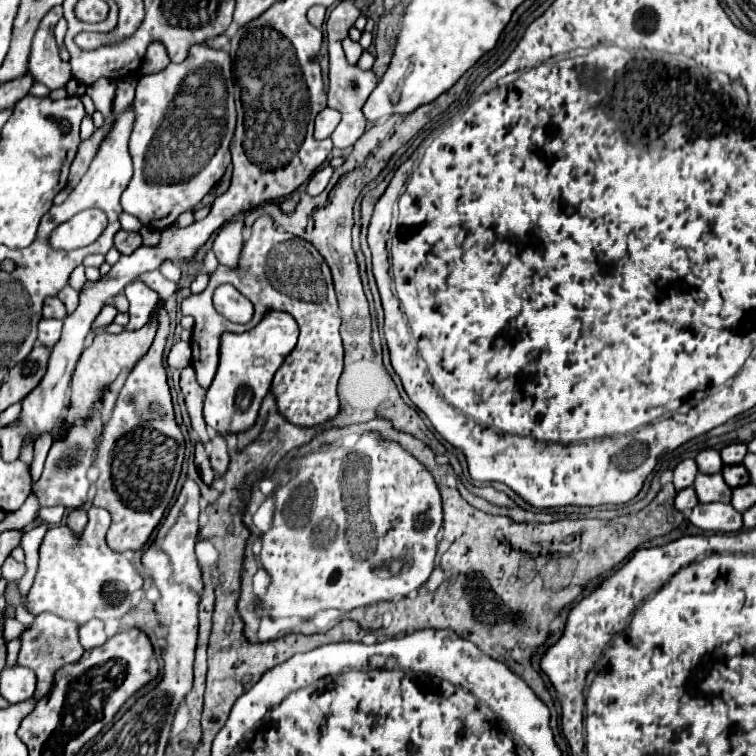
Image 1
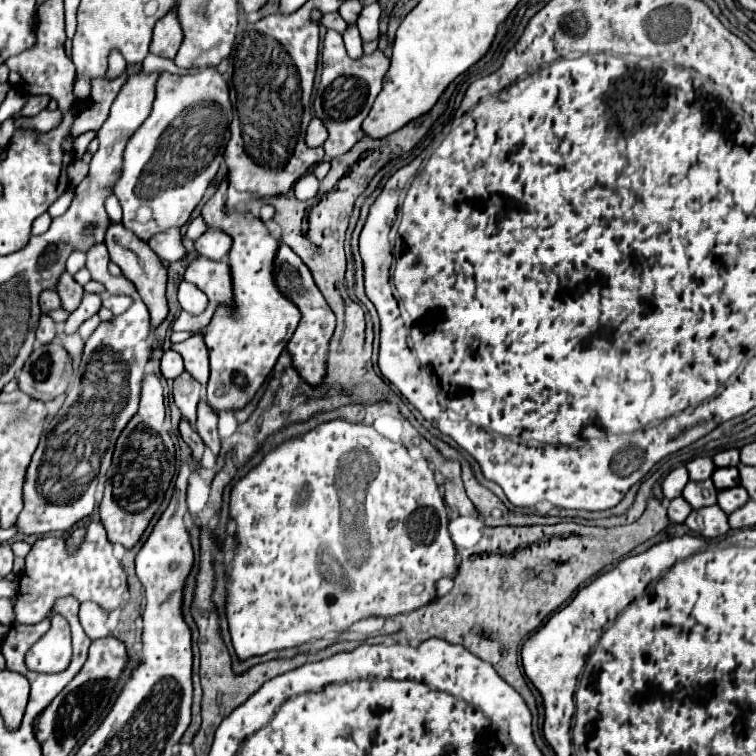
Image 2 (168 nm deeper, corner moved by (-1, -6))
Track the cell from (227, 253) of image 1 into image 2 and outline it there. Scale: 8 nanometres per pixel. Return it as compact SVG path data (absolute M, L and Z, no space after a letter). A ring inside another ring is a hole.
M207 228L195 240L195 250L213 260L225 260L229 246L231 246L231 238L223 230L217 230L217 228Z

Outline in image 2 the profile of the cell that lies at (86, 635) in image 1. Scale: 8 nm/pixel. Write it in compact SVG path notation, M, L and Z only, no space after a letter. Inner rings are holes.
M85 602L85 604L81 604L79 622L81 622L85 634L87 634L91 640L109 636L107 616L109 616L109 614L107 614L105 610L101 610L101 606L97 606L95 602Z

